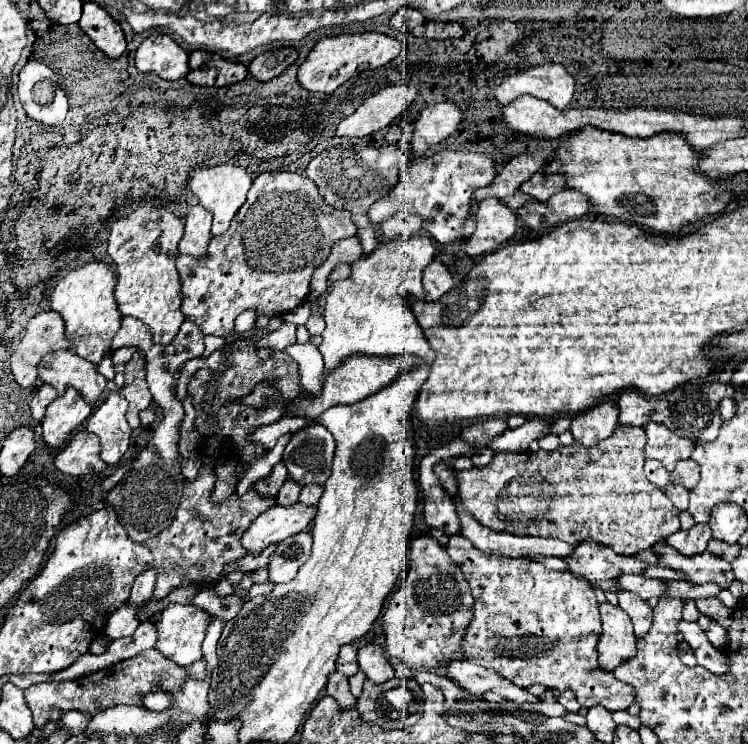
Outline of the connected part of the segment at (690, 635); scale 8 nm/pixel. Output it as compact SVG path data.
M680 621L680 633L686 637L688 645L692 647L696 659L698 659L698 665L706 667L710 673L716 673L716 675L722 675L722 673L728 673L730 671L730 661L728 661L728 655L722 653L720 649L716 649L704 629L698 625L698 623L688 623L688 621Z

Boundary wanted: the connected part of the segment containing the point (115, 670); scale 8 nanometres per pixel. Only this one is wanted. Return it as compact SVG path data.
M150 649L138 653L136 657L130 657L126 661L120 661L112 667L106 667L102 671L90 673L86 677L74 679L74 681L50 681L50 683L38 683L28 687L26 693L26 703L34 715L34 725L36 727L44 727L48 723L48 715L52 707L58 707L62 711L68 709L76 709L86 717L94 717L96 713L100 713L102 709L114 707L114 705L138 705L142 707L142 697L146 693L156 693L156 691L164 691L164 693L176 693L178 689L182 689L182 681L186 681L186 673L190 673L190 677L206 677L206 661L200 659L190 667L180 667L174 665L174 661L166 658L156 649Z

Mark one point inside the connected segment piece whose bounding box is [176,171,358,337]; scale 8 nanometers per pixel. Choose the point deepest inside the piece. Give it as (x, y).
(284, 231)

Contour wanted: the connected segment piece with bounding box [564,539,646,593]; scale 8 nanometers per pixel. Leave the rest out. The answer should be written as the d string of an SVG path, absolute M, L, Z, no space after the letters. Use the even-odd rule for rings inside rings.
M584 541L578 545L578 549L570 551L570 557L564 557L568 571L586 577L594 587L600 587L602 591L614 591L620 593L618 581L624 573L642 573L646 569L646 563L638 557L624 557L614 553L608 545L602 545L598 541Z

